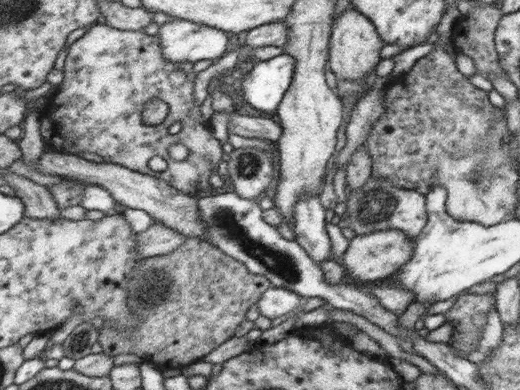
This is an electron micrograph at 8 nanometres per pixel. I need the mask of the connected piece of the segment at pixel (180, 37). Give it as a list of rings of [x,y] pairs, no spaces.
[[[174,17],[155,35],[163,45],[163,56],[170,63],[196,63],[218,59],[227,50],[229,34]]]

